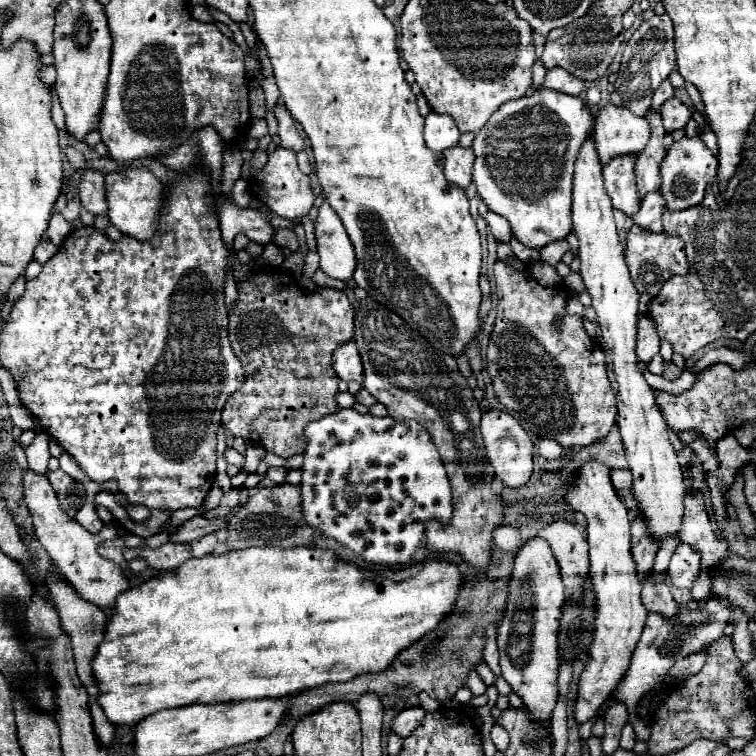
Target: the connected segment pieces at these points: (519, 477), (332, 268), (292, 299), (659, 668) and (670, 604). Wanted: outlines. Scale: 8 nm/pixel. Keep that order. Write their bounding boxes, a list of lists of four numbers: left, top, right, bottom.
[[480,410,532,488],[316,202,356,282],[222,272,354,458],[598,598,730,741],[642,576,680,618]]

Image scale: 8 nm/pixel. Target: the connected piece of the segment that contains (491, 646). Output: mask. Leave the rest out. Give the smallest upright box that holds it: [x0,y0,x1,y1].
[484,624,500,676]

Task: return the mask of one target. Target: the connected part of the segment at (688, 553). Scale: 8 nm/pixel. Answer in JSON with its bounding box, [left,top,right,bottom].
[668,542,698,588]

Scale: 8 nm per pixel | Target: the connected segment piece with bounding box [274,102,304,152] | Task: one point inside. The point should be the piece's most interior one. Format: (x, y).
(289, 138)

